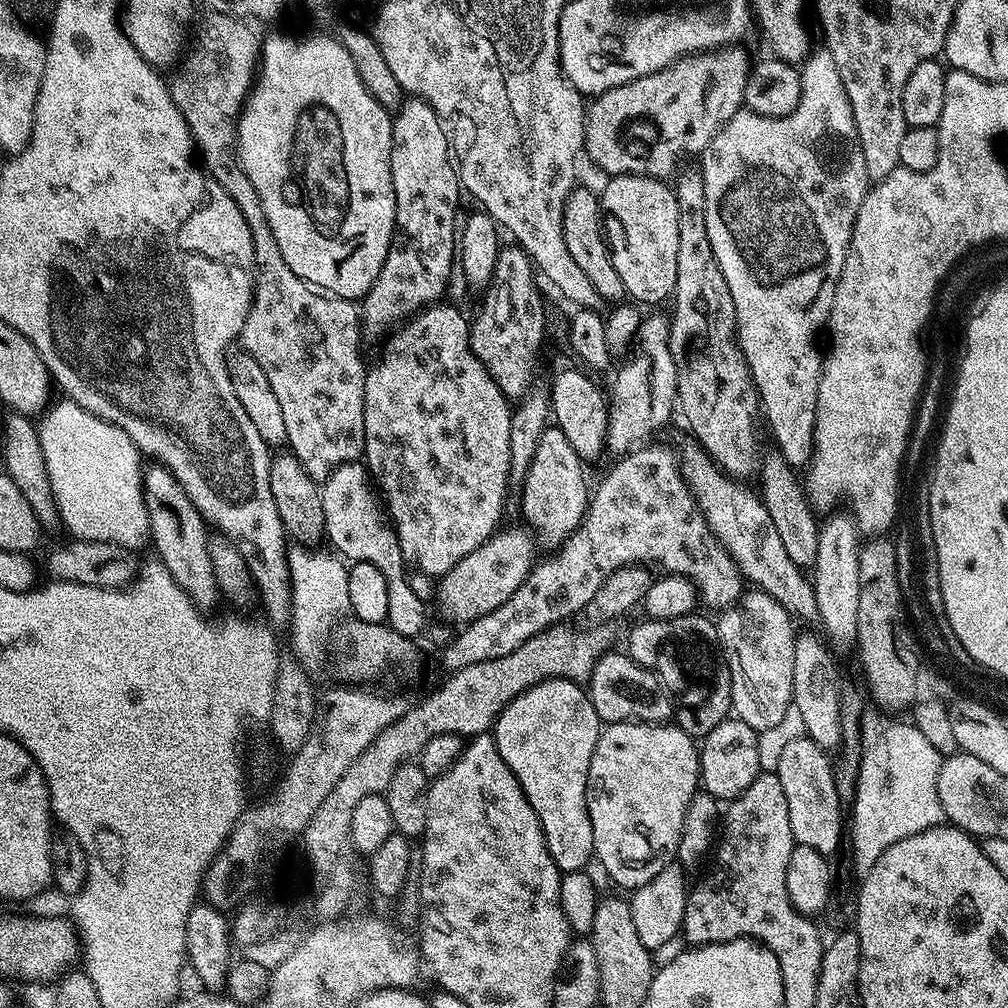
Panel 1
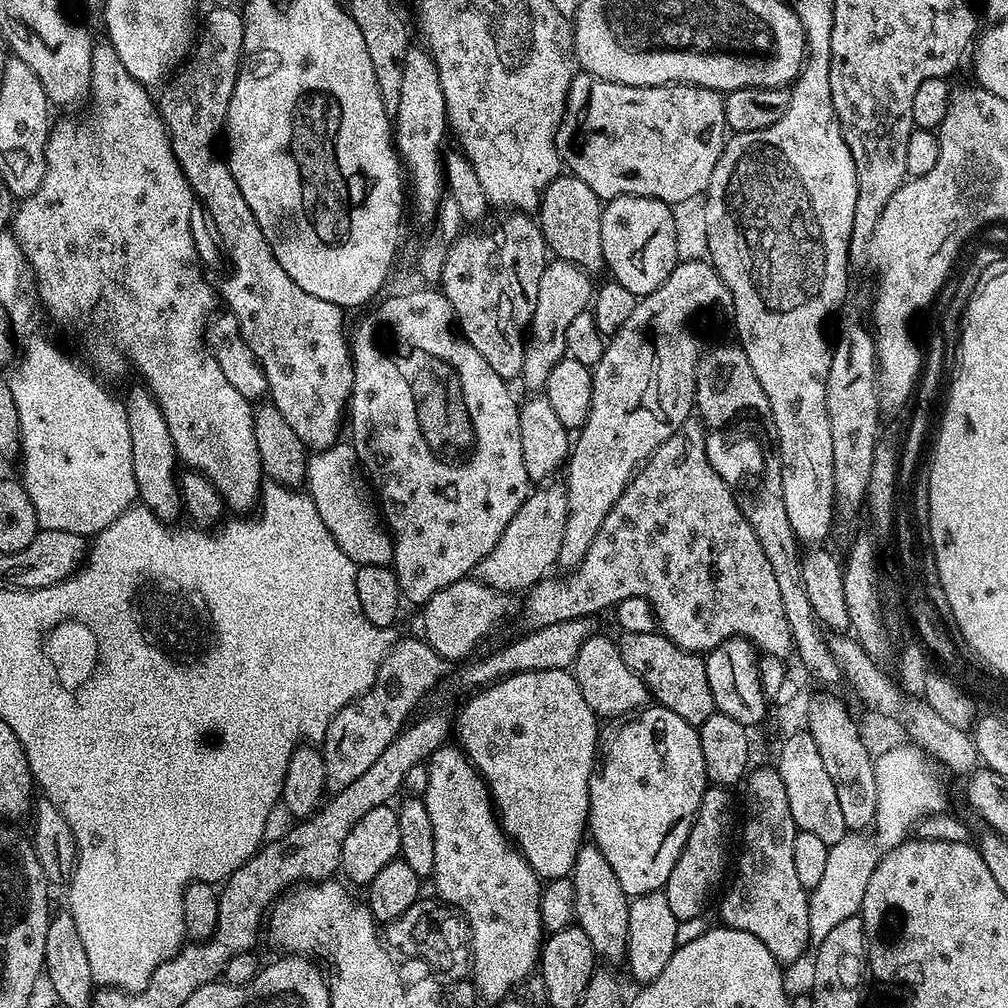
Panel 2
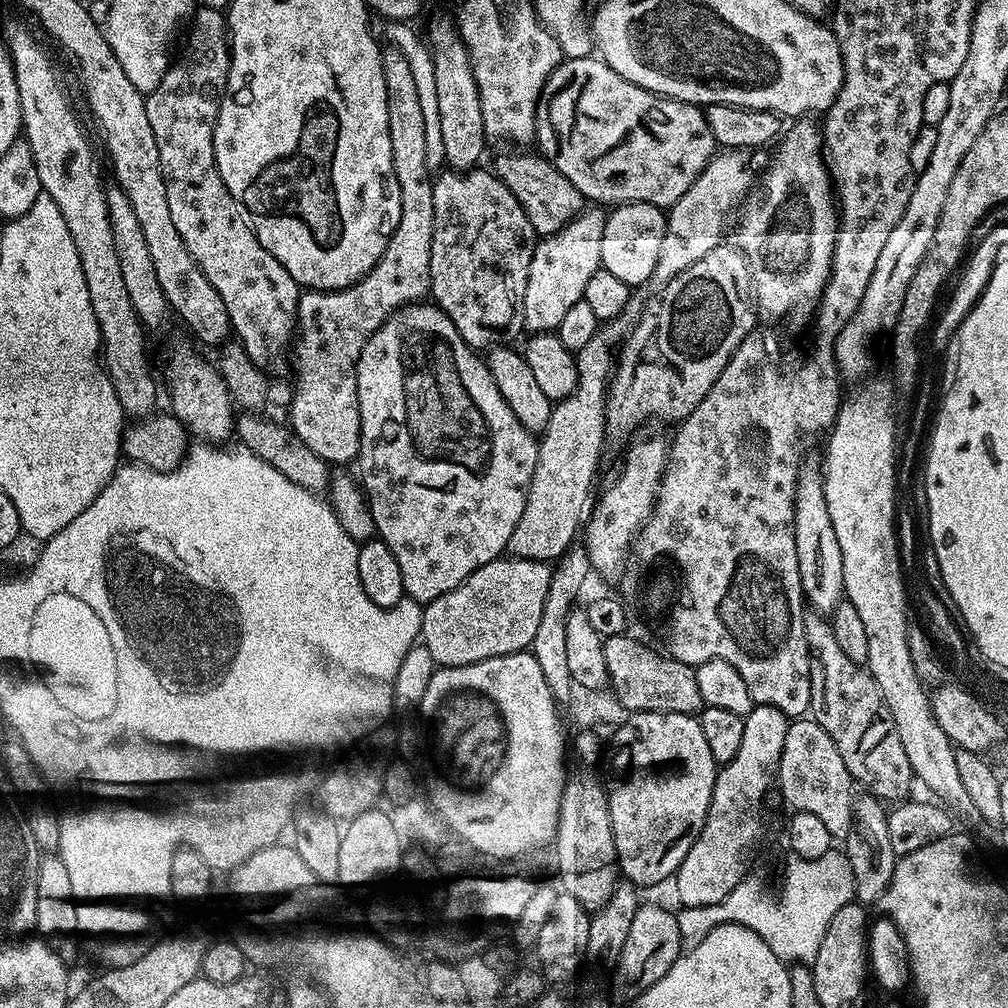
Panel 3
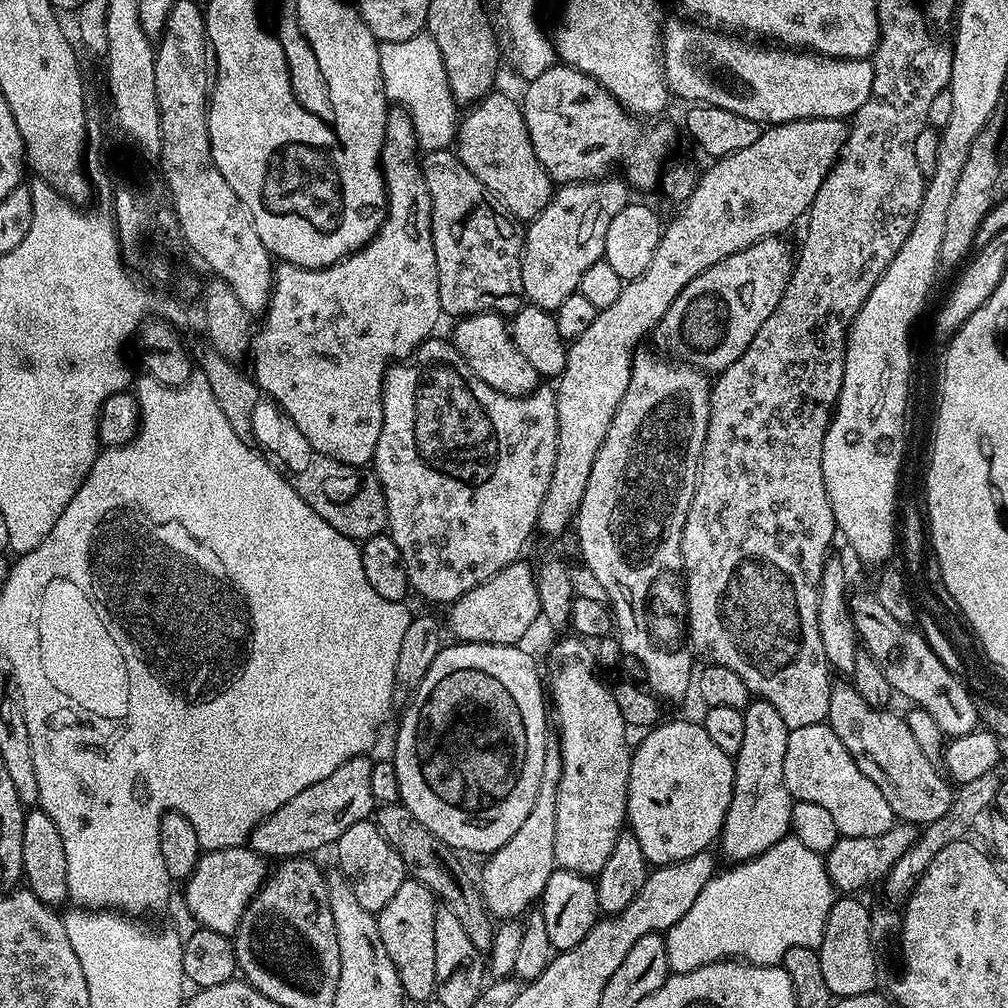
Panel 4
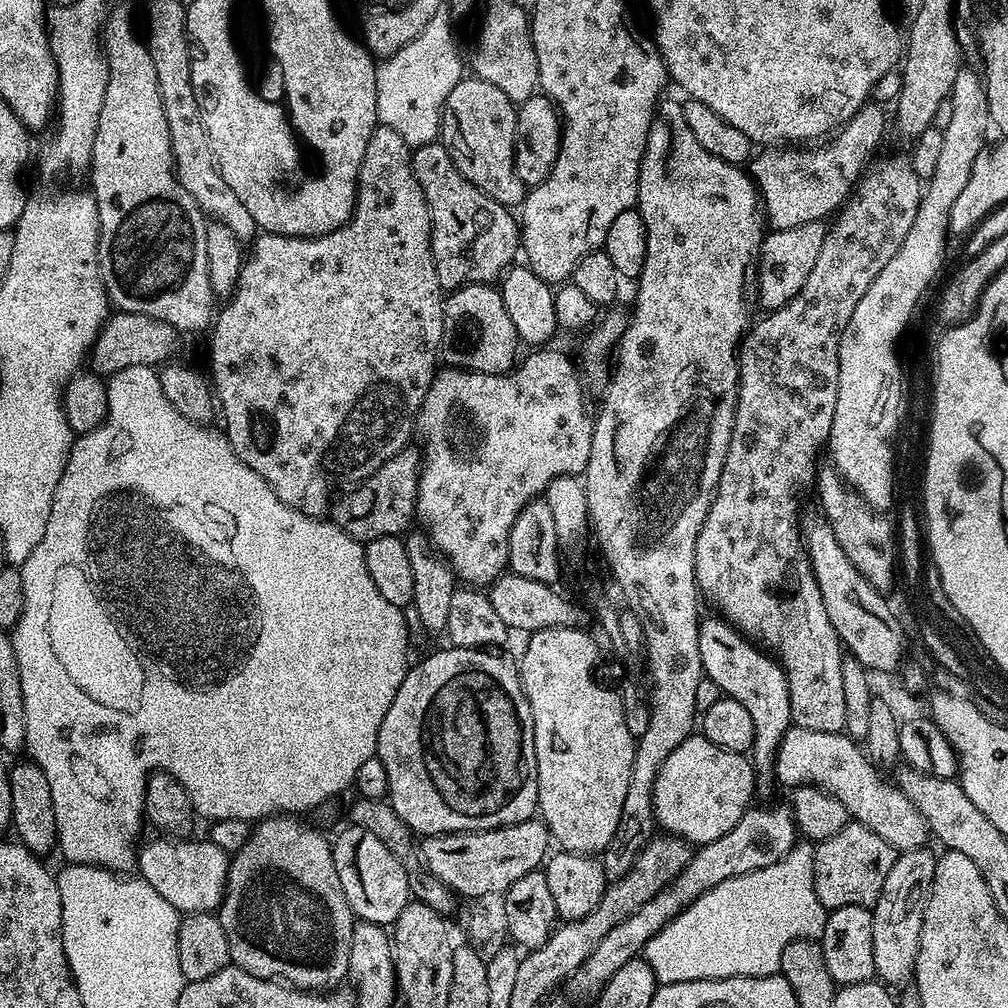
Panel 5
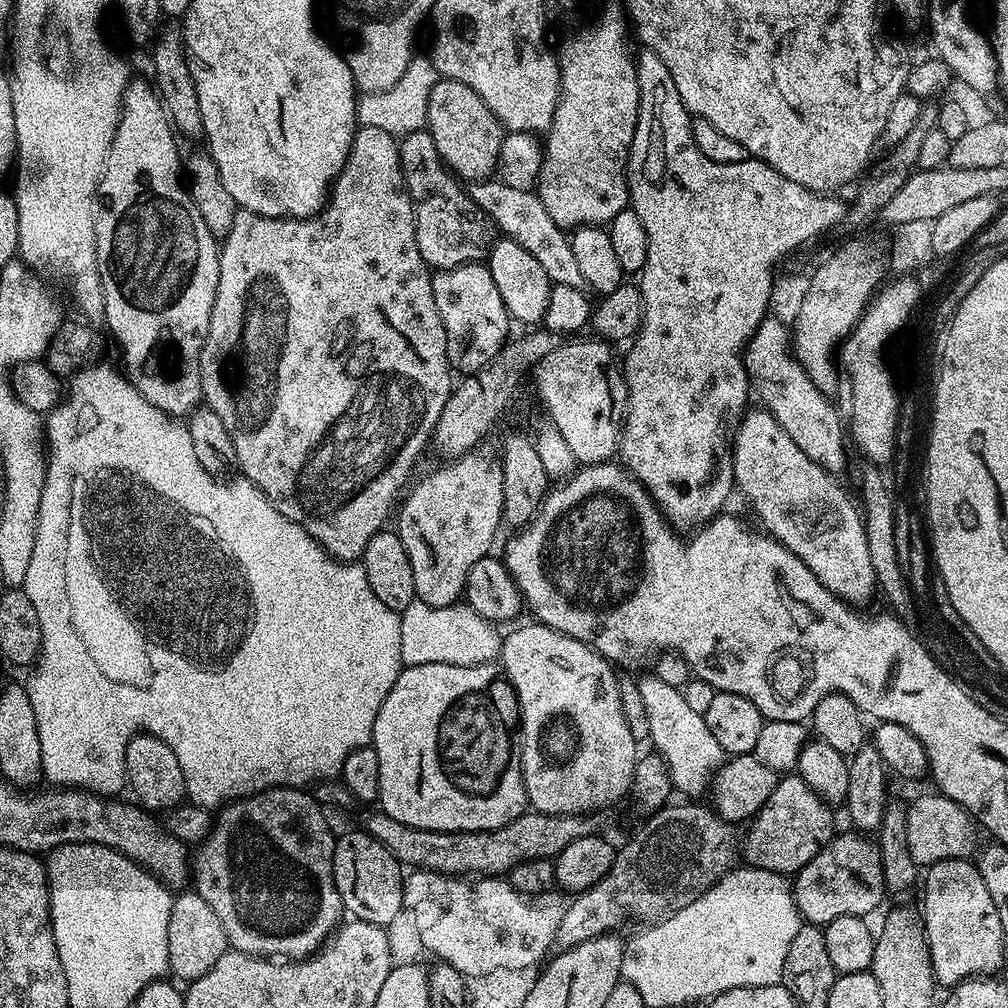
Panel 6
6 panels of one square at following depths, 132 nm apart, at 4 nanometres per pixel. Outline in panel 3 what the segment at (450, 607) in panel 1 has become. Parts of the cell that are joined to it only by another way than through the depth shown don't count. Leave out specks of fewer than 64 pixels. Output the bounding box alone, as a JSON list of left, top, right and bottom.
[507,298,642,562]

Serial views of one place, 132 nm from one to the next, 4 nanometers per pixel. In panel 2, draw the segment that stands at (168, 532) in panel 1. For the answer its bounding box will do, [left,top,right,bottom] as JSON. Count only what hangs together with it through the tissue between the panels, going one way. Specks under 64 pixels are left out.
[122,383,181,522]

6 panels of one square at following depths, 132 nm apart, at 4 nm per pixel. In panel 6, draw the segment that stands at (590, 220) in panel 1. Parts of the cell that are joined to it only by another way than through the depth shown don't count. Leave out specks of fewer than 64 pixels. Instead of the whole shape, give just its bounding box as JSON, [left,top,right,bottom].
[426,79,506,182]

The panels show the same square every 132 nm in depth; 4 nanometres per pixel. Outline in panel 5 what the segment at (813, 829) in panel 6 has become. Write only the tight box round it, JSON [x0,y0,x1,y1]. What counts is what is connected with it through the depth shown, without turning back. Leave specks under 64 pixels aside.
[570,803,798,993]

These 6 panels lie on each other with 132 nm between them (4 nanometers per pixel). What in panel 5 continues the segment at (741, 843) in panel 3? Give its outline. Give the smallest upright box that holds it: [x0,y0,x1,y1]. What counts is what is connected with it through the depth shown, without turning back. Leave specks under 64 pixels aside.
[700,614,792,793]

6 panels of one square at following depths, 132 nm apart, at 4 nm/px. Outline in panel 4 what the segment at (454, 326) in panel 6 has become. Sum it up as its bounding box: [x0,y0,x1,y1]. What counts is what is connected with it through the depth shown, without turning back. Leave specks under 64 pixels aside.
[450,312,542,396]

